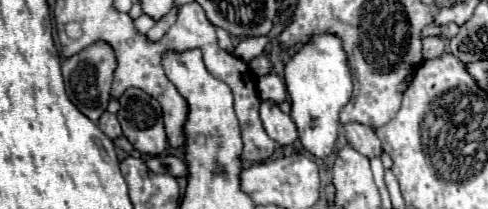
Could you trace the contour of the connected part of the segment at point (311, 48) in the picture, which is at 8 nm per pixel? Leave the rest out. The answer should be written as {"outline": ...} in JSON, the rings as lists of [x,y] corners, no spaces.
{"outline":[[[332,34],[314,36],[286,64],[284,78],[292,104],[290,116],[298,126],[304,150],[316,158],[326,158],[334,150],[338,140],[340,132],[338,114],[352,96],[352,80],[350,70],[346,66],[346,54],[342,50],[342,42]]]}

